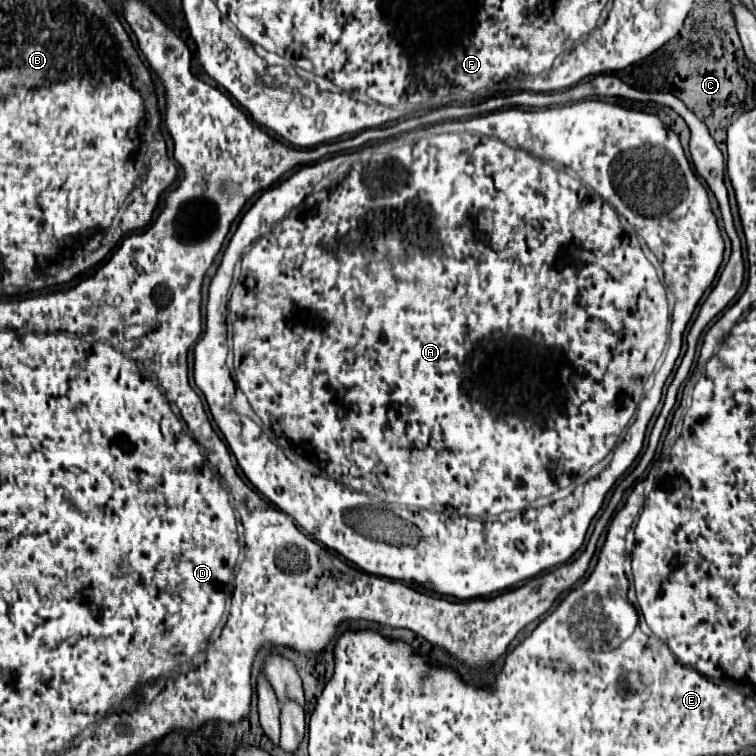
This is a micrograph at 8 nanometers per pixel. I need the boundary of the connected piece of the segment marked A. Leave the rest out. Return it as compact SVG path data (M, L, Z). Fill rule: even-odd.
M593 97L593 98L588 98L588 99L584 99L584 100L581 100L581 101L574 101L574 102L570 102L570 103L566 103L566 104L564 104L564 105L550 105L550 107L526 107L526 108L527 108L527 110L526 110L526 111L524 111L524 109L520 109L520 108L519 108L519 107L504 107L504 109L496 109L496 111L490 111L490 113L482 113L482 117L472 117L472 118L469 118L469 119L465 119L465 120L455 120L455 121L445 121L445 122L442 122L442 123L438 123L438 124L436 124L436 125L432 125L432 126L429 126L429 127L426 127L426 128L418 128L418 129L416 129L416 130L413 130L413 131L410 131L410 132L407 132L407 133L405 133L405 134L404 134L404 135L402 135L402 136L401 136L401 137L398 137L398 138L391 138L391 139L388 139L388 140L384 140L384 141L381 141L381 142L378 142L378 143L375 143L375 144L372 144L372 145L365 145L365 146L364 146L364 147L362 147L362 148L360 148L360 149L357 149L357 150L356 150L356 151L352 151L352 152L348 152L348 153L340 153L340 154L337 154L337 155L335 155L335 156L332 156L332 157L330 157L330 158L328 158L328 159L326 159L326 161L320 161L320 163L316 163L316 165L308 165L308 167L302 167L302 169L300 169L300 171L298 171L298 173L294 173L294 175L292 175L292 177L290 177L290 179L286 179L286 181L284 181L284 183L280 183L280 185L276 185L276 187L272 187L272 189L268 189L268 191L264 191L264 193L262 193L262 195L260 195L260 199L258 199L258 201L256 201L256 203L254 203L254 205L252 205L252 207L250 207L250 209L248 209L248 211L246 211L246 215L244 215L244 217L242 217L242 221L240 221L240 225L238 225L238 229L236 229L236 233L234 233L234 237L232 237L232 239L230 239L230 245L228 245L228 247L226 247L226 251L224 251L224 255L223 255L223 257L222 257L222 263L220 263L220 267L218 267L218 273L216 273L216 275L214 275L214 279L212 279L212 281L211 281L211 283L210 283L210 289L208 289L208 303L206 303L206 331L204 331L204 335L202 335L202 337L200 337L200 341L198 341L198 343L196 343L196 347L194 347L194 381L196 381L196 385L198 385L198 387L200 387L200 391L202 391L202 393L204 393L204 397L206 397L206 401L208 401L208 407L210 407L210 413L212 413L212 417L214 417L214 421L216 421L216 425L218 425L218 429L220 429L220 431L222 431L222 435L224 435L224 439L226 439L226 443L228 443L228 447L230 447L230 451L232 451L232 453L234 453L234 457L236 457L236 461L238 461L238 465L240 465L240 469L242 469L242 471L244 471L244 475L246 475L246 477L248 477L248 481L250 481L250 483L252 483L252 485L254 485L254 487L256 487L256 489L258 489L258 492L259 492L259 493L262 493L262 495L264 495L264 496L265 496L265 497L266 497L266 498L267 498L267 499L268 499L268 500L269 500L269 501L271 501L271 502L273 502L273 504L274 504L274 505L276 505L276 507L278 507L278 509L280 509L280 511L284 511L284 513L288 513L288 515L290 515L290 517L294 517L294 519L296 519L296 523L298 523L298 525L300 525L300 527L302 527L302 529L304 529L304 531L306 531L306 533L310 533L310 535L312 535L312 537L314 537L314 539L316 539L316 541L320 541L320 543L324 543L324 545L326 545L326 547L330 547L330 549L334 549L334 551L338 551L338 553L340 553L340 555L344 555L344 557L346 557L346 559L348 559L348 561L352 561L352 563L354 563L354 565L358 565L358 567L360 567L360 569L362 569L362 571L366 571L366 573L372 573L372 575L378 575L378 577L388 577L388 579L396 579L396 581L404 581L404 583L418 583L418 585L422 585L422 587L426 587L426 589L430 589L430 591L434 591L434 593L440 593L440 595L448 595L448 597L454 597L454 599L460 599L460 601L464 601L464 599L472 599L472 597L484 597L484 595L492 595L492 593L498 593L498 591L504 591L504 589L508 589L508 587L512 587L512 585L518 585L518 583L522 583L522 581L528 581L528 579L532 579L532 577L536 577L536 575L538 575L538 573L542 573L542 571L548 571L548 569L552 569L552 567L556 567L556 565L562 565L562 563L566 563L566 561L568 561L568 559L570 559L570 557L572 557L572 558L571 558L571 559L570 559L570 560L569 560L569 561L570 561L570 562L572 562L572 561L574 561L574 559L576 559L576 557L578 557L578 555L580 555L580 553L582 553L582 551L583 551L583 550L584 550L584 549L585 549L585 547L586 547L586 544L587 544L587 542L588 542L588 541L589 541L589 539L590 539L590 537L591 537L591 535L592 535L592 533L593 533L593 530L594 530L594 528L595 528L595 524L596 524L596 522L597 522L597 521L598 521L598 519L599 519L599 518L600 518L600 517L601 517L601 515L602 515L602 514L603 514L603 512L604 512L604 510L605 510L605 509L606 509L606 507L607 507L607 505L608 505L608 503L609 503L609 501L610 501L610 499L611 499L611 497L612 497L612 495L613 495L613 492L614 492L614 489L615 489L615 487L613 487L613 488L612 488L612 489L611 489L611 490L610 490L610 487L612 487L612 485L614 485L614 483L616 483L616 479L618 479L618 477L620 477L620 475L622 475L622 473L624 473L624 471L626 471L626 469L628 469L628 467L630 467L630 465L632 465L632 463L633 463L633 465L632 465L632 466L631 466L631 467L630 467L630 468L629 468L629 469L628 469L628 470L627 470L627 472L626 472L626 474L625 474L625 475L627 475L627 474L628 474L628 473L630 473L630 472L631 472L631 471L632 471L632 470L633 470L633 469L634 469L634 467L635 467L635 466L636 466L636 465L637 465L637 463L638 463L638 462L639 462L639 460L640 460L640 458L641 458L641 455L642 455L642 454L640 454L640 455L639 455L639 456L638 456L638 453L640 453L640 449L642 449L642 443L644 443L644 445L643 445L643 451L644 451L644 450L645 450L645 449L646 449L646 447L647 447L647 444L648 444L648 441L649 441L649 436L650 436L650 433L651 433L651 431L652 431L652 428L653 428L653 426L654 426L654 423L655 423L655 421L656 421L656 419L657 419L657 417L658 417L658 415L659 415L659 414L660 414L660 411L661 411L661 409L662 409L662 407L663 407L663 403L664 403L664 399L665 399L665 396L666 396L666 392L667 392L667 389L668 389L668 387L669 387L669 385L670 385L670 384L671 384L671 382L672 382L672 381L673 381L673 378L674 378L674 375L675 375L675 373L676 373L676 370L677 370L677 369L678 369L678 367L679 367L679 365L680 365L680 363L681 363L681 360L682 360L682 358L683 358L683 356L684 356L684 355L685 355L685 353L686 353L686 351L687 351L687 341L686 341L686 336L687 336L687 334L688 334L688 332L689 332L689 330L690 330L690 328L691 328L691 326L692 326L692 323L694 323L694 321L695 321L695 319L696 319L696 317L697 317L697 316L698 316L698 313L699 313L699 310L700 310L700 307L701 307L701 305L702 305L702 303L703 303L703 301L705 301L705 300L706 300L706 298L707 298L707 297L708 297L708 295L709 295L709 293L710 293L710 291L711 291L711 290L712 290L712 289L713 289L713 287L714 287L714 286L715 286L715 285L716 285L716 283L717 283L717 282L718 282L718 279L719 279L719 277L720 277L720 275L721 275L721 273L722 273L722 271L723 271L723 270L724 270L724 267L725 267L725 265L726 265L726 263L727 263L727 262L728 262L728 259L729 259L729 257L730 257L730 255L731 255L731 241L730 241L730 239L729 239L729 238L728 238L728 236L727 236L727 234L726 234L726 232L725 232L725 230L724 230L724 227L723 227L723 221L722 221L722 217L721 217L721 213L720 213L720 210L719 210L719 206L718 206L718 203L717 203L717 201L716 201L716 198L715 198L715 197L714 197L714 195L713 195L713 193L712 193L712 192L711 192L711 191L706 191L706 189L708 189L708 187L707 187L707 185L706 185L706 183L705 183L705 182L704 182L704 181L703 181L703 179L702 179L702 178L699 178L699 179L700 179L700 181L701 181L701 183L700 183L700 181L698 181L698 179L696 179L696 175L694 175L694 171L692 171L692 169L690 169L690 163L688 163L688 159L686 159L686 155L684 155L684 149L682 149L682 145L680 145L680 139L678 139L678 135L676 135L676 133L670 133L670 137L668 137L668 127L666 127L666 125L664 125L664 123L662 123L662 121L660 121L660 119L658 119L658 117L656 117L656 115L648 115L648 113L642 113L642 111L636 111L636 110L630 110L630 109L624 109L624 107L620 107L620 105L615 105L615 104L612 104L612 103L608 103L608 102L605 102L605 101L603 101L603 100L600 100L600 99L598 99L598 100L596 100L596 99L594 99L594 97ZM230 353L232 353L232 354L233 354L233 357L234 357L234 362L233 362L233 369L230 369L230 368L229 368L229 370L230 370L230 371L231 371L231 375L230 375L230 371L228 371L228 367L226 367L226 365L227 365L227 359L226 359L226 355L229 355L229 354L230 354ZM306 449L312 449L312 451L314 451L314 455L316 455L316 457L314 457L314 463L313 463L313 461L312 461L312 460L311 460L311 459L309 459L309 458L308 458L308 457L305 457L305 456L304 456L304 455L300 455L300 454L298 454L298 453L295 453L295 451L306 451Z

